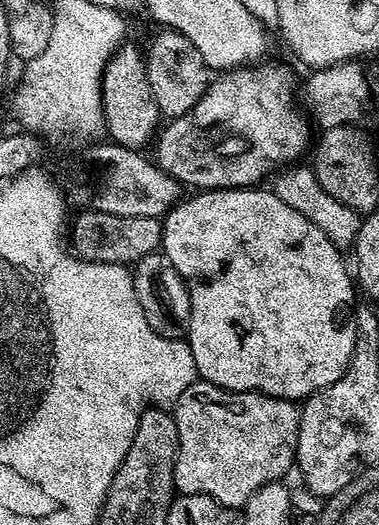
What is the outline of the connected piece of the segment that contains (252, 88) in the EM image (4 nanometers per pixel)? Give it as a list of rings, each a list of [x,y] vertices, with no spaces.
[[[261,63],[258,65],[246,65],[242,68],[234,68],[231,71],[218,74],[216,78],[209,84],[209,88],[205,91],[205,95],[191,110],[187,113],[183,113],[183,117],[178,119],[168,120],[160,128],[159,134],[155,139],[155,148],[157,147],[157,155],[155,154],[155,162],[159,169],[165,171],[171,177],[175,177],[178,183],[184,185],[189,189],[216,189],[218,187],[231,188],[231,187],[250,187],[260,184],[261,179],[271,173],[274,174],[278,169],[284,168],[293,162],[296,162],[313,141],[311,137],[310,122],[306,121],[302,113],[297,109],[293,97],[291,95],[291,75],[290,73],[277,66],[267,65],[268,63]]]

